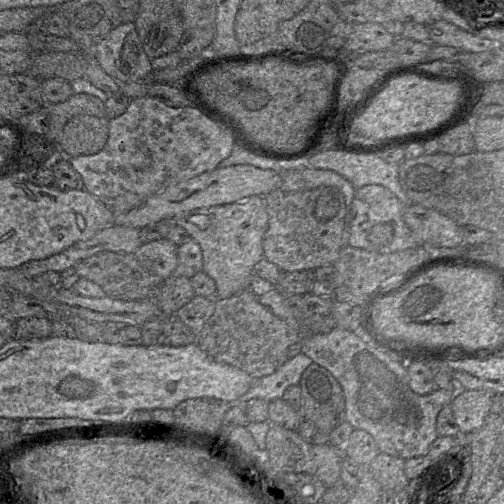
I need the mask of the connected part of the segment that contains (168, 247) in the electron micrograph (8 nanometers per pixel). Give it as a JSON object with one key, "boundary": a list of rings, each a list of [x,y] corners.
{"boundary":[[[165,238],[142,243],[134,256],[146,270],[166,280],[175,273],[178,263],[177,249],[175,243]]]}

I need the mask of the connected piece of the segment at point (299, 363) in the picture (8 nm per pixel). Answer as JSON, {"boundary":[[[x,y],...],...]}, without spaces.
{"boundary":[[[301,352],[282,364],[274,373],[254,379],[249,390],[234,404],[244,404],[252,398],[261,398],[268,402],[282,398],[290,385],[298,385],[303,371],[312,364],[310,357]]]}

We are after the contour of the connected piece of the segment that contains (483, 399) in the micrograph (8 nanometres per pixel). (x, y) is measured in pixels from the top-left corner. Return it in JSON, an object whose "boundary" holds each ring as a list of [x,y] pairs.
{"boundary":[[[459,389],[451,400],[453,416],[461,434],[478,430],[494,403],[491,390]]]}

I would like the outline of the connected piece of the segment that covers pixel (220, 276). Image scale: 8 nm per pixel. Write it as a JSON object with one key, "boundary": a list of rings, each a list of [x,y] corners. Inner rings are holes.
{"boundary":[[[250,196],[237,202],[194,209],[174,218],[202,250],[202,271],[215,280],[216,299],[224,299],[248,289],[254,266],[262,258],[263,238],[268,227],[264,196]]]}

